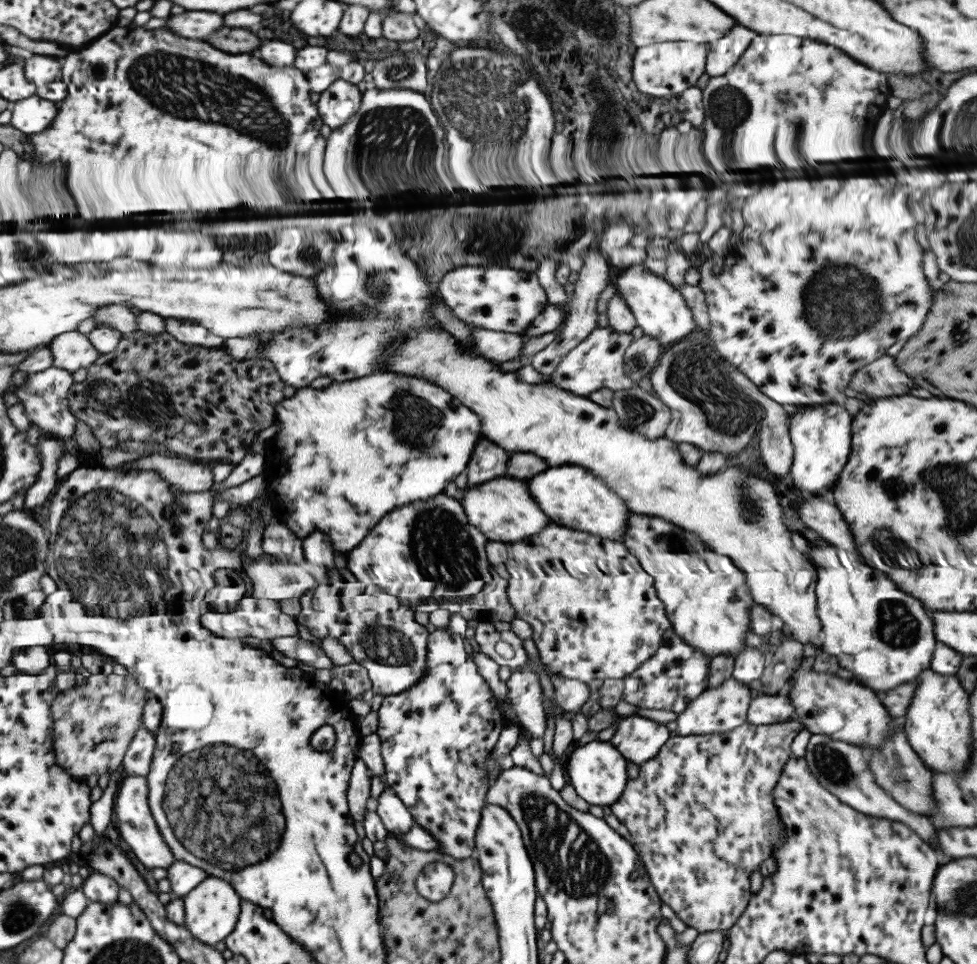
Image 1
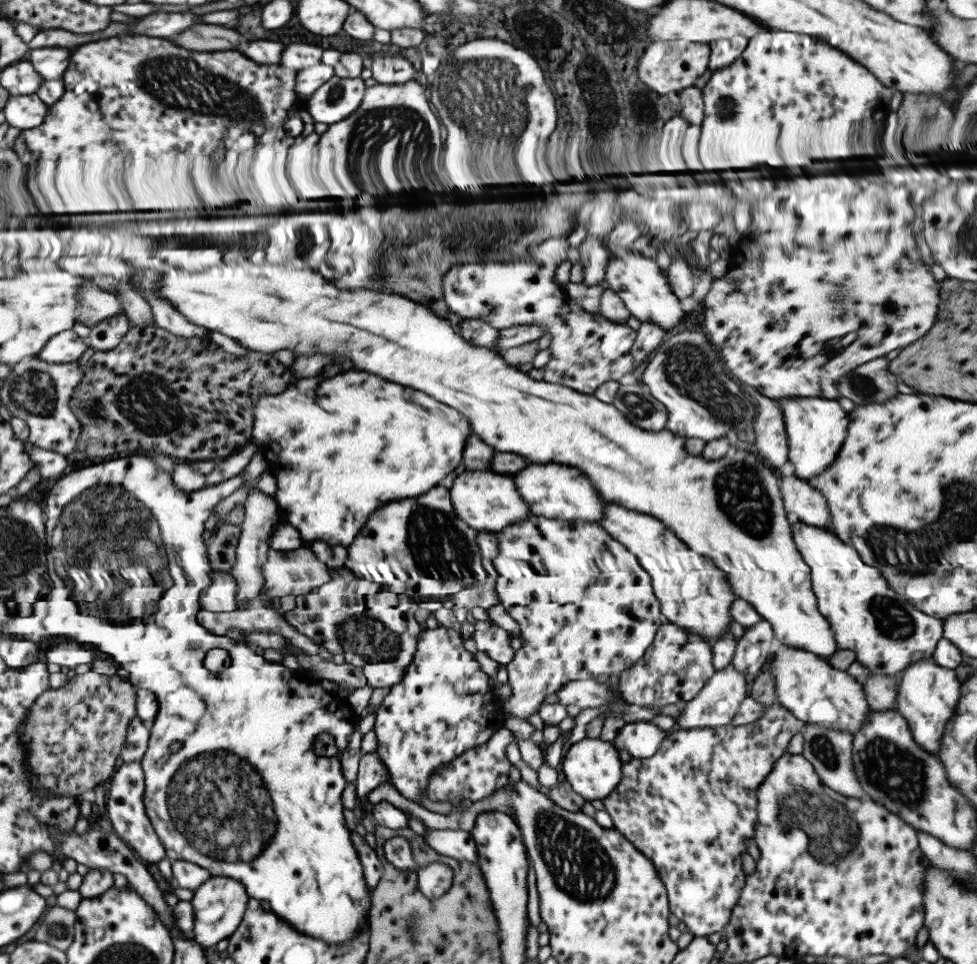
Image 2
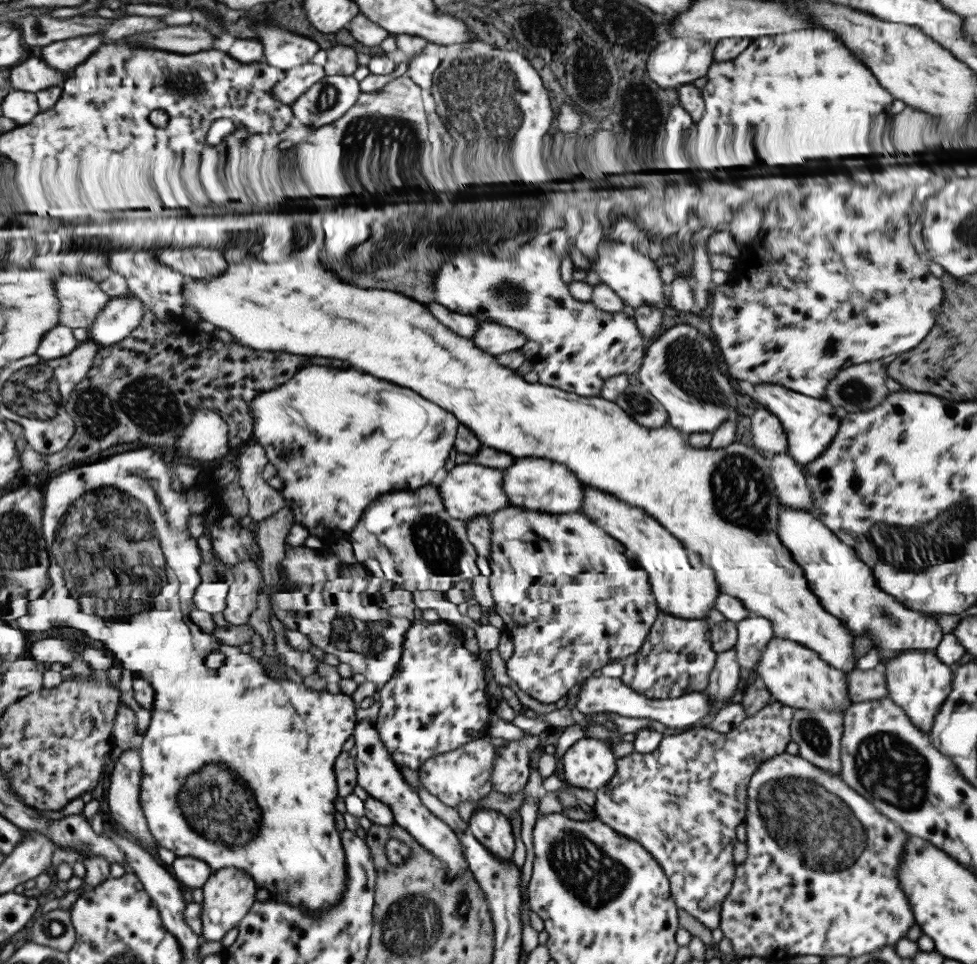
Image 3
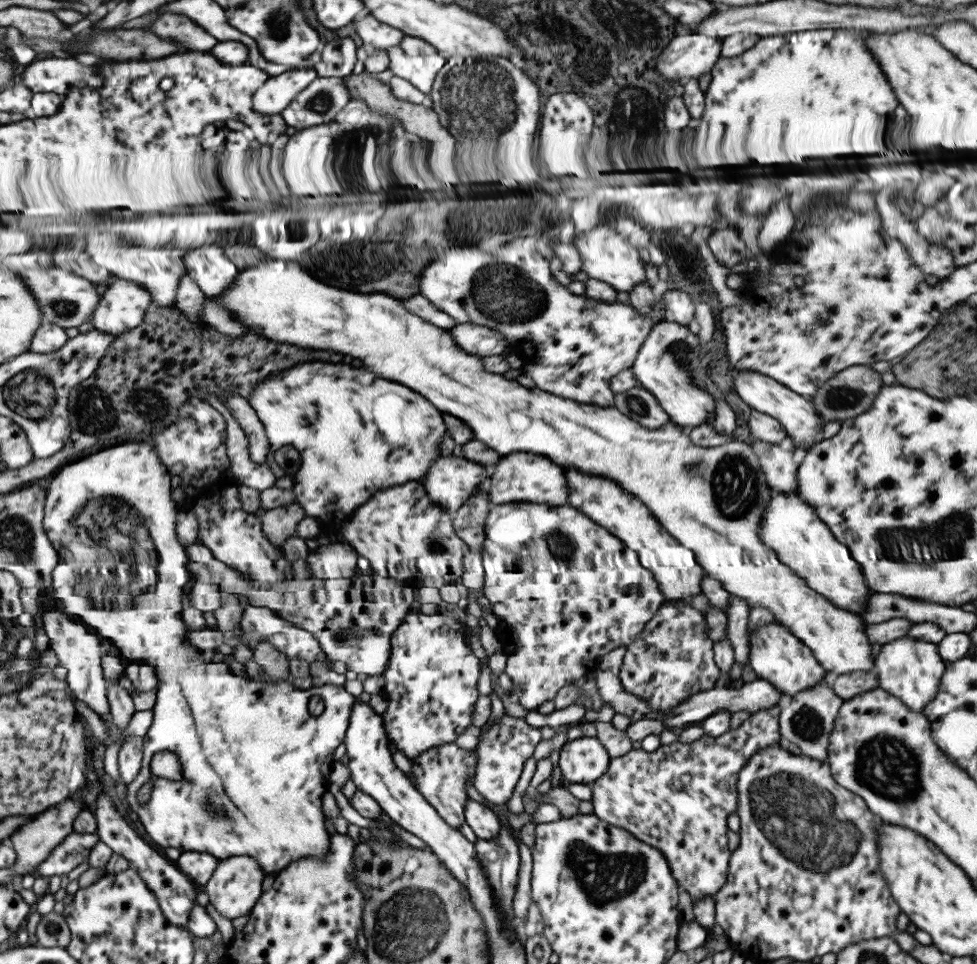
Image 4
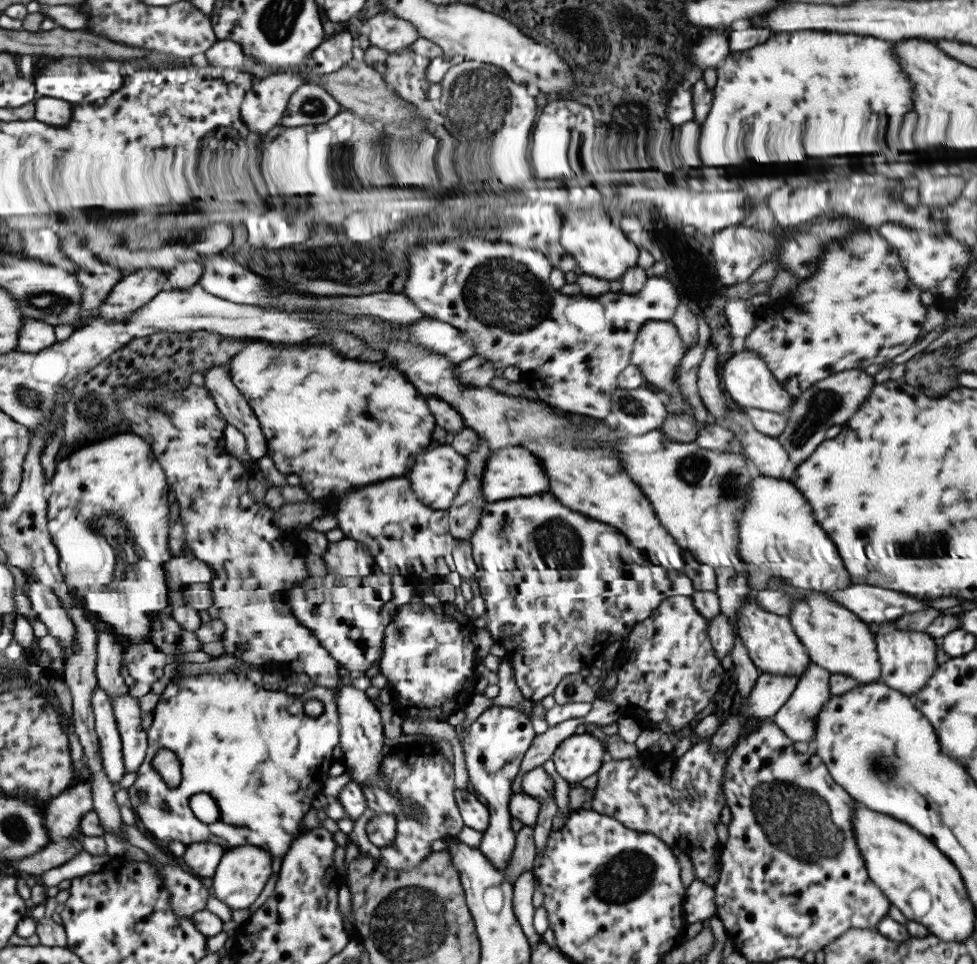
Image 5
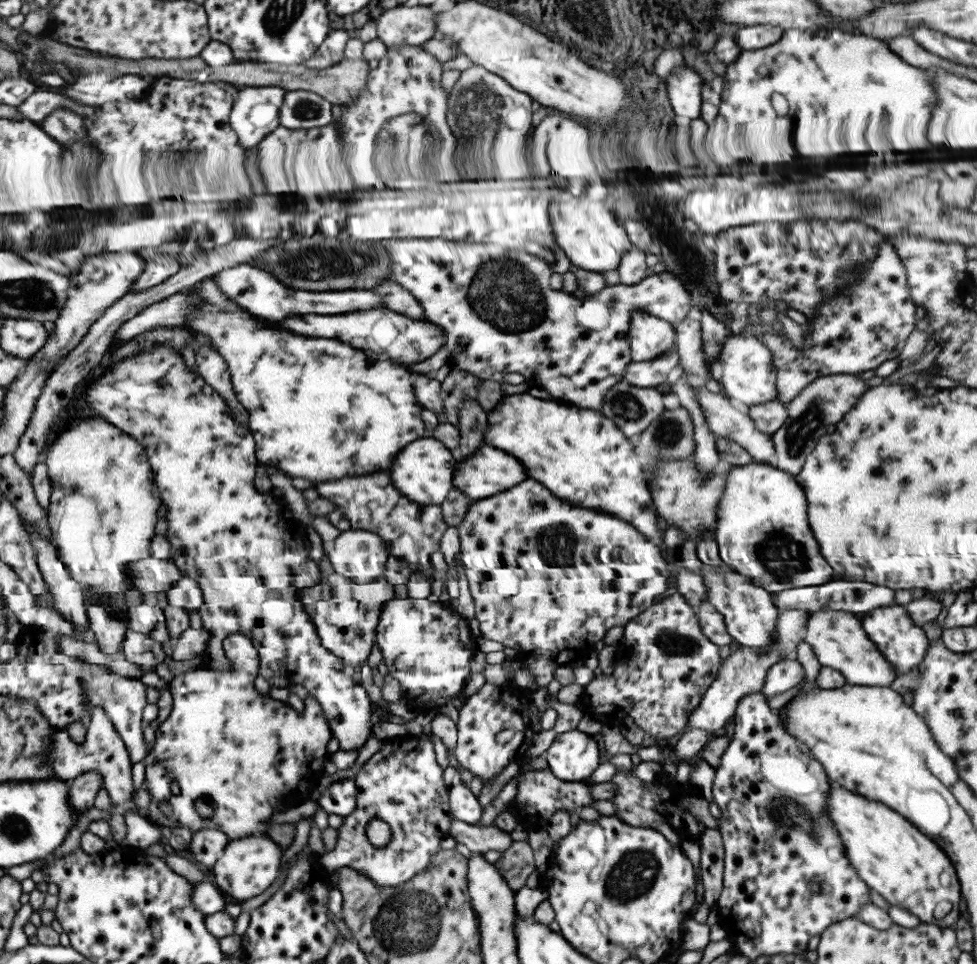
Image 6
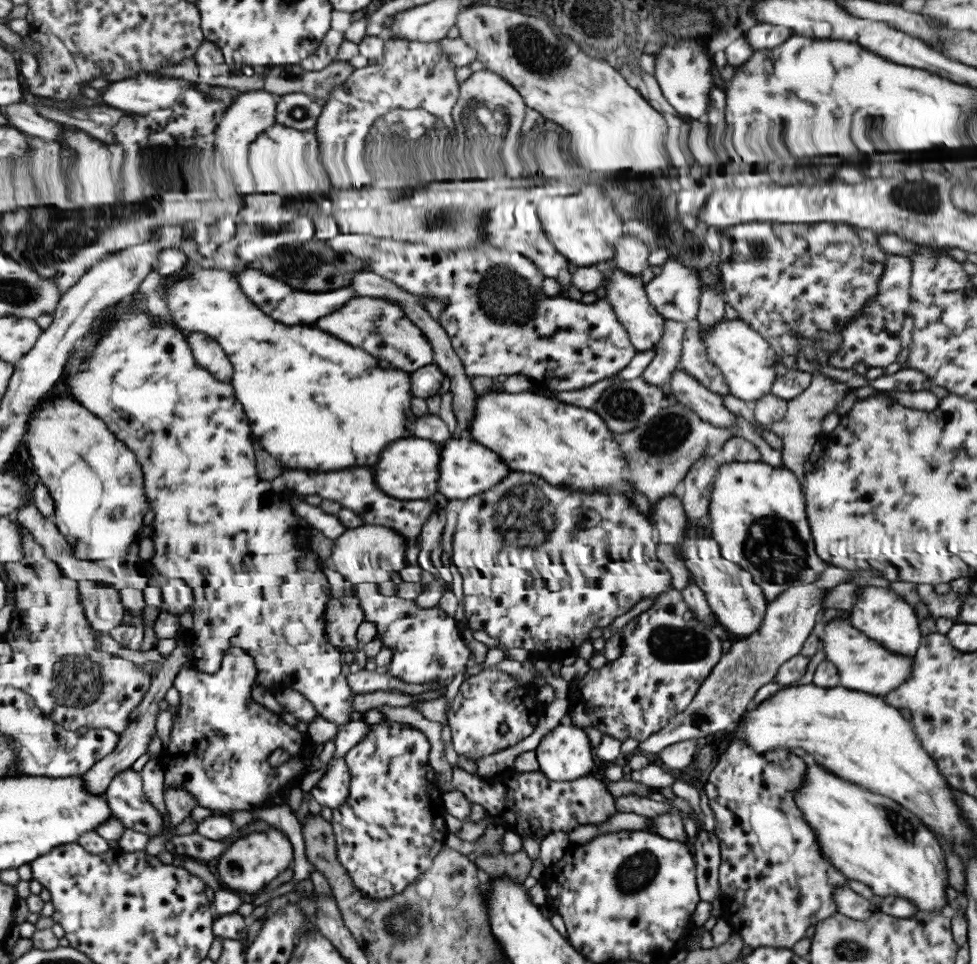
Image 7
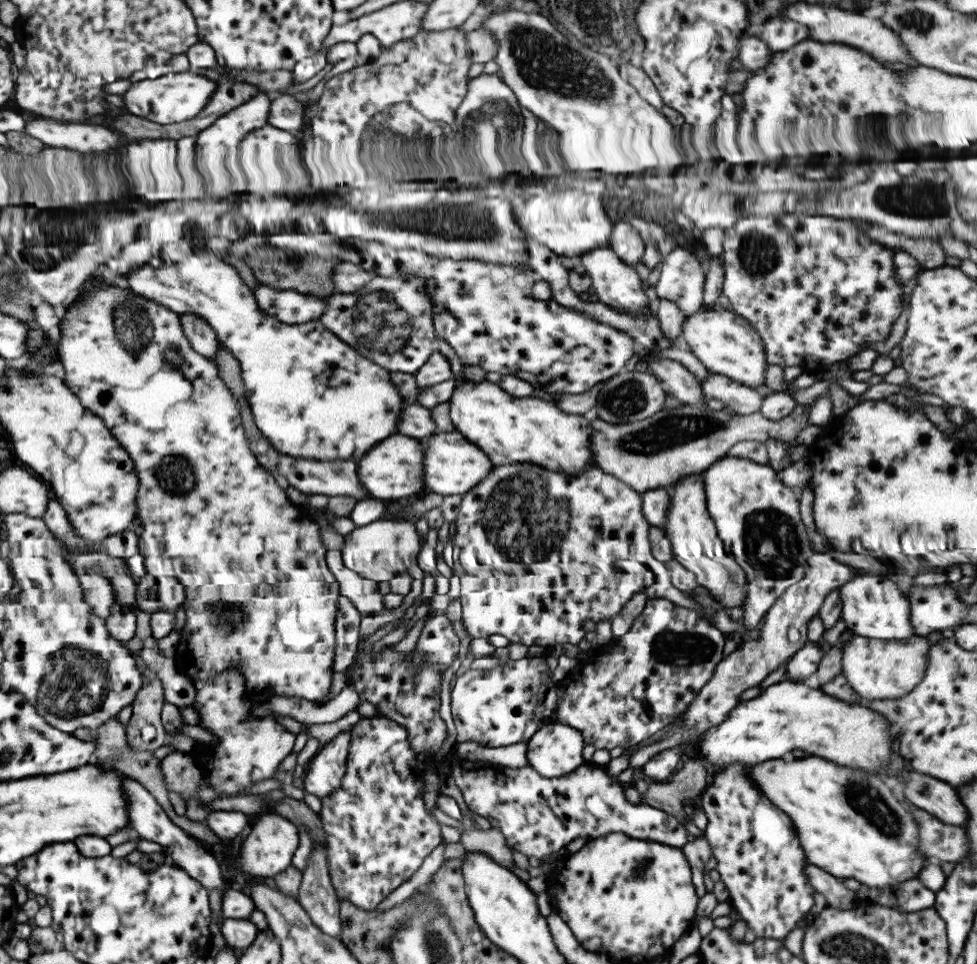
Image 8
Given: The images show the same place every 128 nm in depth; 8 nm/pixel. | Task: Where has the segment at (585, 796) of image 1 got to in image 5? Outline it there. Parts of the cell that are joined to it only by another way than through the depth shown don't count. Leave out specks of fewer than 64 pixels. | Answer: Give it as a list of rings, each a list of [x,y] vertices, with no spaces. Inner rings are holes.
[[[588,732],[573,734],[563,740],[550,758],[556,774],[568,784],[576,785],[596,774],[607,759],[601,742]]]

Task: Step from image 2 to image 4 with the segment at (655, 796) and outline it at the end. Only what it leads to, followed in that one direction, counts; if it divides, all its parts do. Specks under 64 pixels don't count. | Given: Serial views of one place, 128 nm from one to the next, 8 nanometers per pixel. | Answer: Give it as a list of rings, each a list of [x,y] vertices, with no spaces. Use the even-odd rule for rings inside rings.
[[[779,704],[753,712],[738,728],[715,738],[702,735],[691,744],[681,744],[675,740],[671,744],[659,746],[651,753],[632,749],[620,757],[610,759],[607,771],[590,785],[592,813],[599,820],[627,830],[640,842],[659,850],[665,856],[669,872],[679,890],[687,892],[690,900],[701,900],[705,896],[714,898],[726,881],[730,856],[727,847],[727,816],[735,814],[737,810],[737,776],[755,752],[780,745],[778,717],[781,707],[782,704]]]

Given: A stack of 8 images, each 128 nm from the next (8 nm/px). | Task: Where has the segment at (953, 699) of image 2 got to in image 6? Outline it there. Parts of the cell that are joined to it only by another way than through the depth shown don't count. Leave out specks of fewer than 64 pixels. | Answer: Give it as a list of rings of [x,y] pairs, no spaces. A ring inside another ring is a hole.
[[[891,604],[891,606],[869,610],[859,616],[859,621],[869,640],[874,642],[881,656],[889,662],[895,675],[907,674],[923,660],[928,640],[920,627],[913,624],[909,614],[904,612],[903,605]]]

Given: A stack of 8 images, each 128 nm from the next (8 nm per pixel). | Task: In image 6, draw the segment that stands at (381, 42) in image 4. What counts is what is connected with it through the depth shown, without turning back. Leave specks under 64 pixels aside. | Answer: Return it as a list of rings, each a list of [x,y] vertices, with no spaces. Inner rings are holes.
[[[402,4],[384,10],[374,20],[376,39],[389,46],[420,46],[435,37],[435,17],[429,6]]]

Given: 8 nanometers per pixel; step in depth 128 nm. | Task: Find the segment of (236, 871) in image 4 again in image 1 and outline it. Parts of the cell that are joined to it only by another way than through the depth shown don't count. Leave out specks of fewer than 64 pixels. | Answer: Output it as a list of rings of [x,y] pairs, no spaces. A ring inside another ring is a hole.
[[[209,876],[181,899],[185,916],[184,927],[198,942],[213,947],[227,937],[235,927],[240,911],[240,898],[229,882]]]

